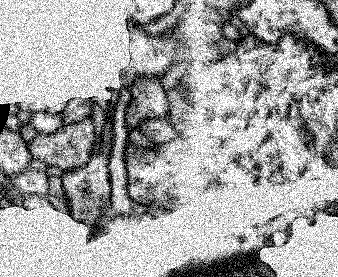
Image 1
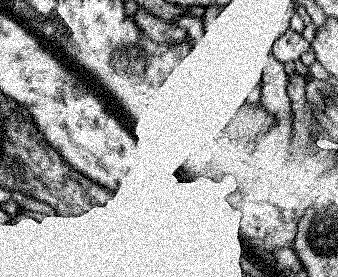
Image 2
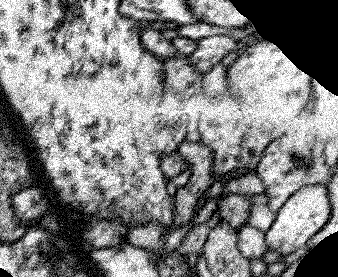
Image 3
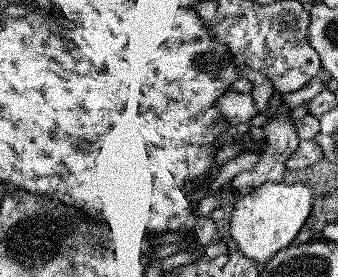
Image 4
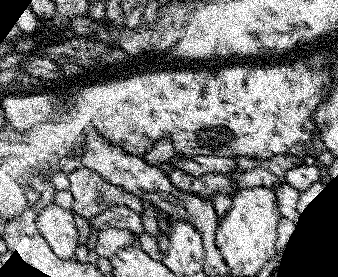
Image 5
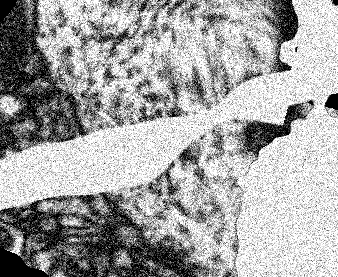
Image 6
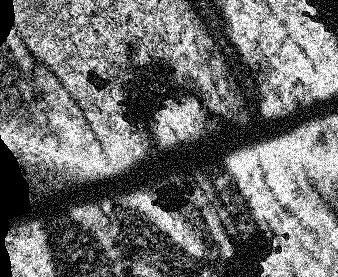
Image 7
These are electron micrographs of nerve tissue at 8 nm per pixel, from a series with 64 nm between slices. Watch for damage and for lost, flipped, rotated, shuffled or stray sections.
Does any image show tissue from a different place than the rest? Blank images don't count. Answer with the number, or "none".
7

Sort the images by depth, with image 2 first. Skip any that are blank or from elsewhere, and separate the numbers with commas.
2, 5, 6, 1, 3, 4

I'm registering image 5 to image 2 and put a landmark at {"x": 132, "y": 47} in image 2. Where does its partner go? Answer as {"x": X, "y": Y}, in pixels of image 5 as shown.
{"x": 217, "y": 145}

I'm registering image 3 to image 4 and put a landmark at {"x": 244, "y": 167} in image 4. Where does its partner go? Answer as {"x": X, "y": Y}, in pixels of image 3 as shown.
{"x": 140, "y": 219}

